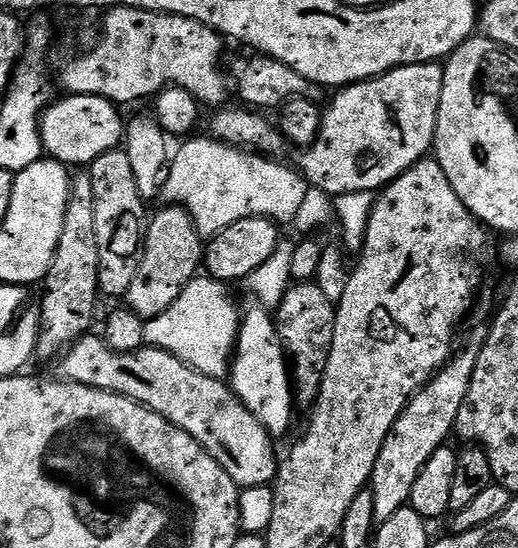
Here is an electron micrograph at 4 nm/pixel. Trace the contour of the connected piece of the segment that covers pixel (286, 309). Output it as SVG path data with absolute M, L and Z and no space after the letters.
M314 280L295 281L276 307L278 339L282 342L282 353L286 356L299 403L312 404L318 398L318 389L324 368L328 364L328 352L336 328L337 311L337 305L321 291Z

